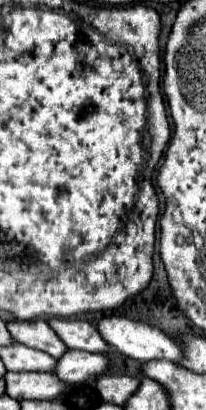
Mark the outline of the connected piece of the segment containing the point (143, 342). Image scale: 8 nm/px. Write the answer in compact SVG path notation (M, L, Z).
M113 315L93 321L93 325L109 347L117 349L121 355L131 357L135 361L179 361L183 357L181 347L169 335L143 321Z

